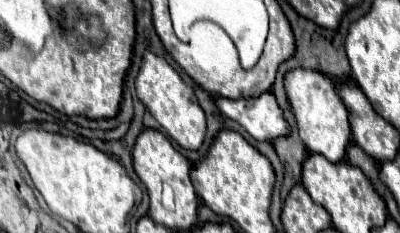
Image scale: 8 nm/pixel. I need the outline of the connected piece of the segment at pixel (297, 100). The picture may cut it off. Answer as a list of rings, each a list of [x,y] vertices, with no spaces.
[[[297,68],[285,76],[285,90],[297,120],[299,136],[305,142],[307,150],[323,154],[329,162],[341,162],[351,142],[351,124],[349,124],[347,108],[337,92],[335,80],[315,70]]]

